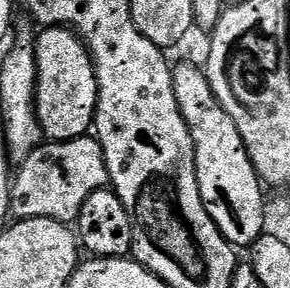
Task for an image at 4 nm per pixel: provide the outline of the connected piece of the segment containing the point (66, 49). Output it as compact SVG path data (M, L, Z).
M47 26L41 33L34 44L38 73L34 108L42 133L51 142L83 137L93 127L98 103L98 81L90 51L85 42L65 26Z

